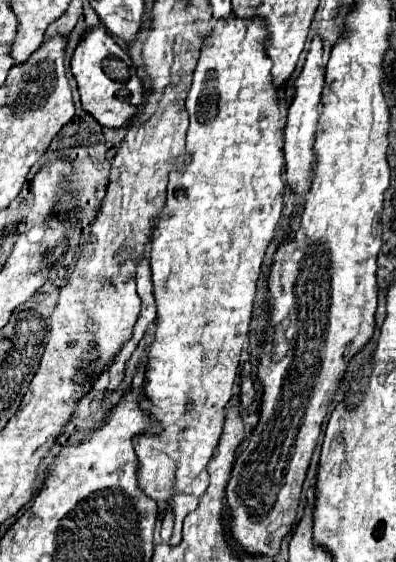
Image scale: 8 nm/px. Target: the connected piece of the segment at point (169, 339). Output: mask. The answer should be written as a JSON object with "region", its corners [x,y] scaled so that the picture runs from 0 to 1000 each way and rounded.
{"region":[[[578,28],[573,36],[543,39],[528,78],[508,85],[472,174],[482,214],[472,238],[472,302],[437,310],[437,338],[422,342],[381,431],[396,587],[371,623],[361,712],[351,712],[351,722],[381,740],[381,758],[336,779],[336,794],[346,808],[351,868],[396,893],[407,918],[432,907],[442,922],[437,972],[457,964],[462,925],[497,904],[528,861],[523,826],[543,811],[563,772],[563,733],[588,705],[604,633],[624,609],[644,505],[715,370],[720,331],[710,295],[720,281],[705,263],[705,246],[715,242],[705,228],[710,196],[694,153],[684,149],[684,103],[669,96],[669,71],[674,46],[654,32],[604,36]]]}

